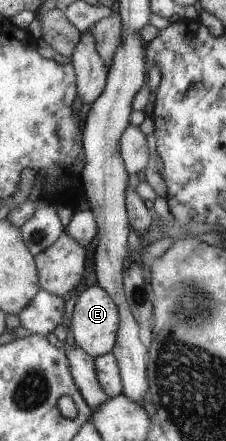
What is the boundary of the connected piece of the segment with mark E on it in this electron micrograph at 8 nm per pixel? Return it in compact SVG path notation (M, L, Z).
M101 285L82 287L74 306L71 327L76 344L91 356L99 358L113 352L118 343L119 329L120 312L118 311L118 304L113 300L110 292L107 292L107 289Z

